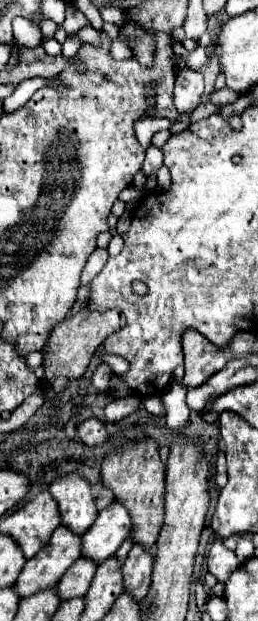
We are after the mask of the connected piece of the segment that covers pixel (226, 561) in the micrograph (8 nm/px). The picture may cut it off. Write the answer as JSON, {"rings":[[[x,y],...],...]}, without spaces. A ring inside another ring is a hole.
{"rings":[[[217,539],[211,549],[209,549],[209,555],[207,555],[207,565],[209,565],[209,571],[217,577],[217,581],[227,581],[229,575],[241,565],[237,555],[227,549],[223,545],[221,539]]]}

